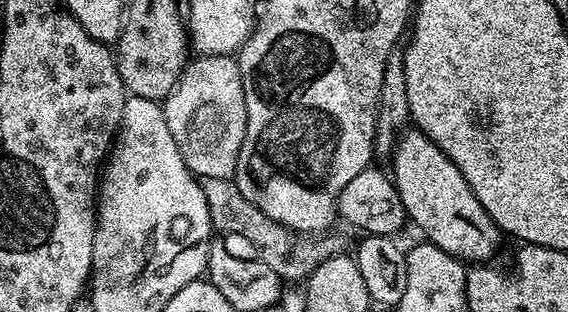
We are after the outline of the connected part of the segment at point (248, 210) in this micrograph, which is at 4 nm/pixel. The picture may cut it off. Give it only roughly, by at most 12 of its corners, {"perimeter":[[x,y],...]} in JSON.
{"perimeter":[[201,178],[210,224],[254,245],[283,282],[343,252],[338,237],[293,233],[232,179]]}

